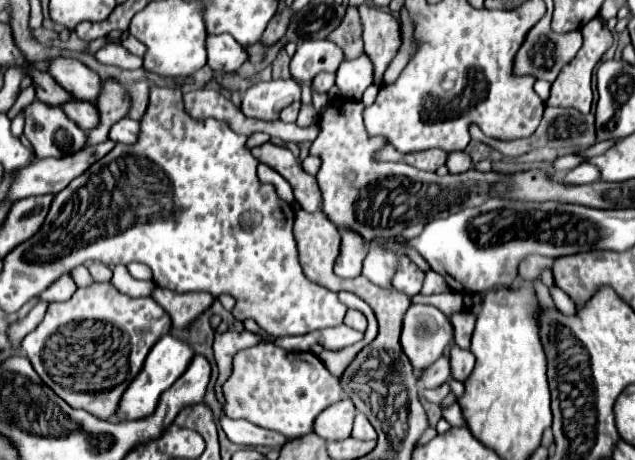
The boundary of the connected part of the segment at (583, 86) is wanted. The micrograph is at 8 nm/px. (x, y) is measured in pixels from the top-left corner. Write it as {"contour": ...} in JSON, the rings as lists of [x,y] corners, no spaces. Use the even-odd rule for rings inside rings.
{"contour":[[[595,17],[591,19],[583,29],[583,47],[579,49],[579,53],[575,55],[575,59],[571,63],[567,63],[559,77],[555,79],[555,83],[551,85],[551,93],[549,93],[549,99],[547,99],[547,105],[549,107],[573,107],[581,113],[589,113],[591,109],[591,101],[593,101],[593,93],[591,93],[591,75],[593,75],[593,69],[595,65],[601,61],[601,57],[605,55],[605,51],[613,45],[613,35],[611,31],[607,29],[605,21]]]}

